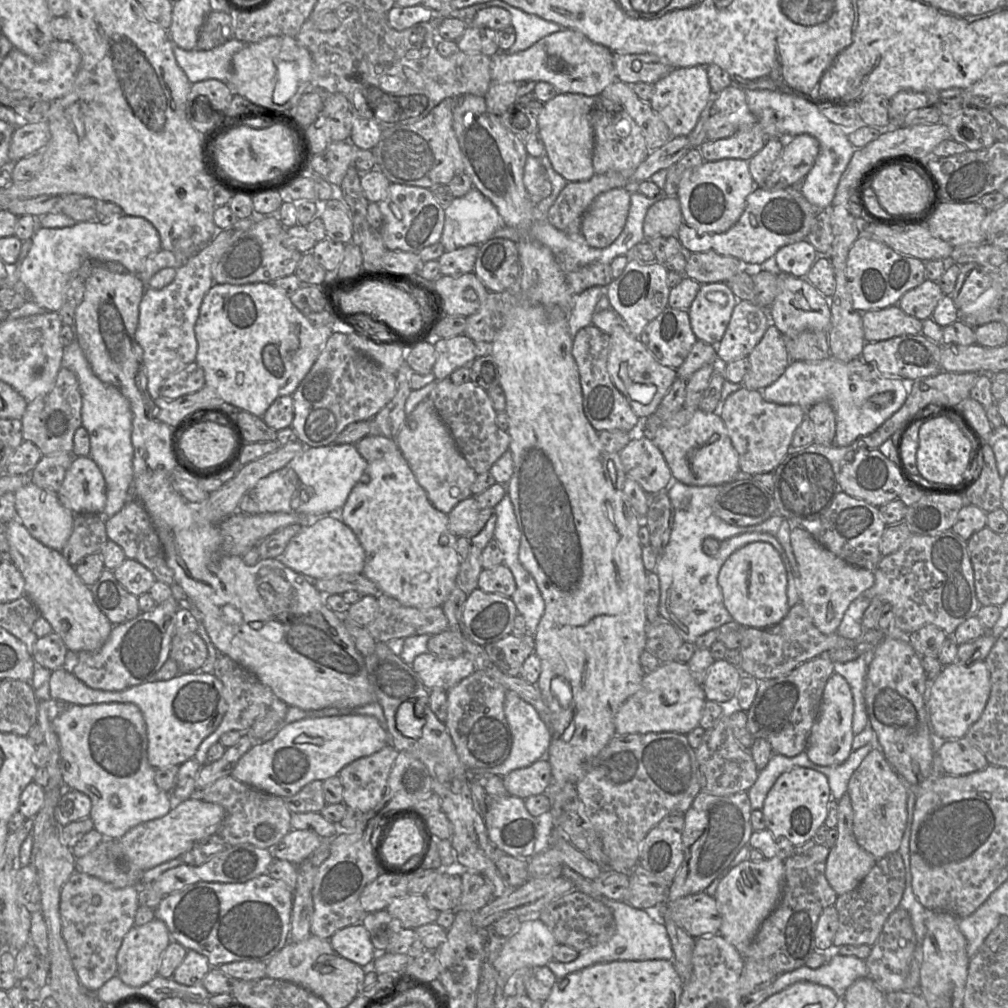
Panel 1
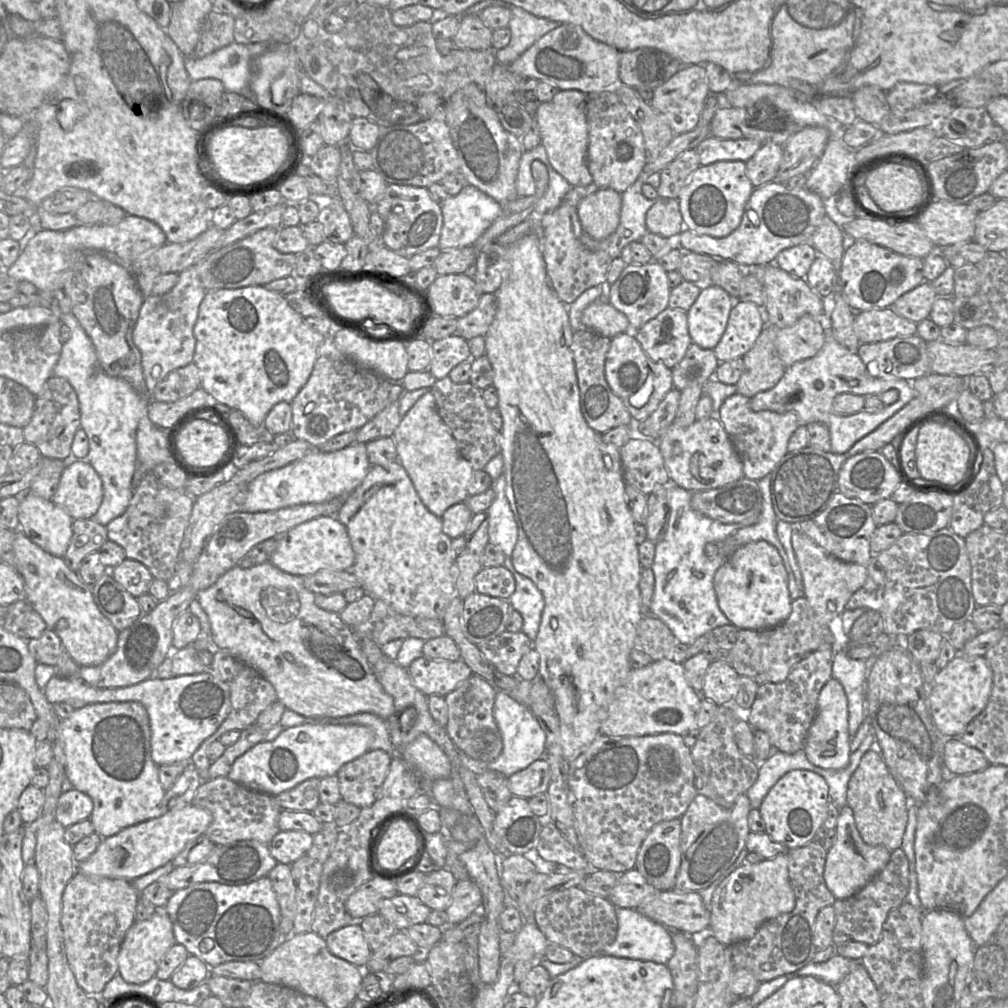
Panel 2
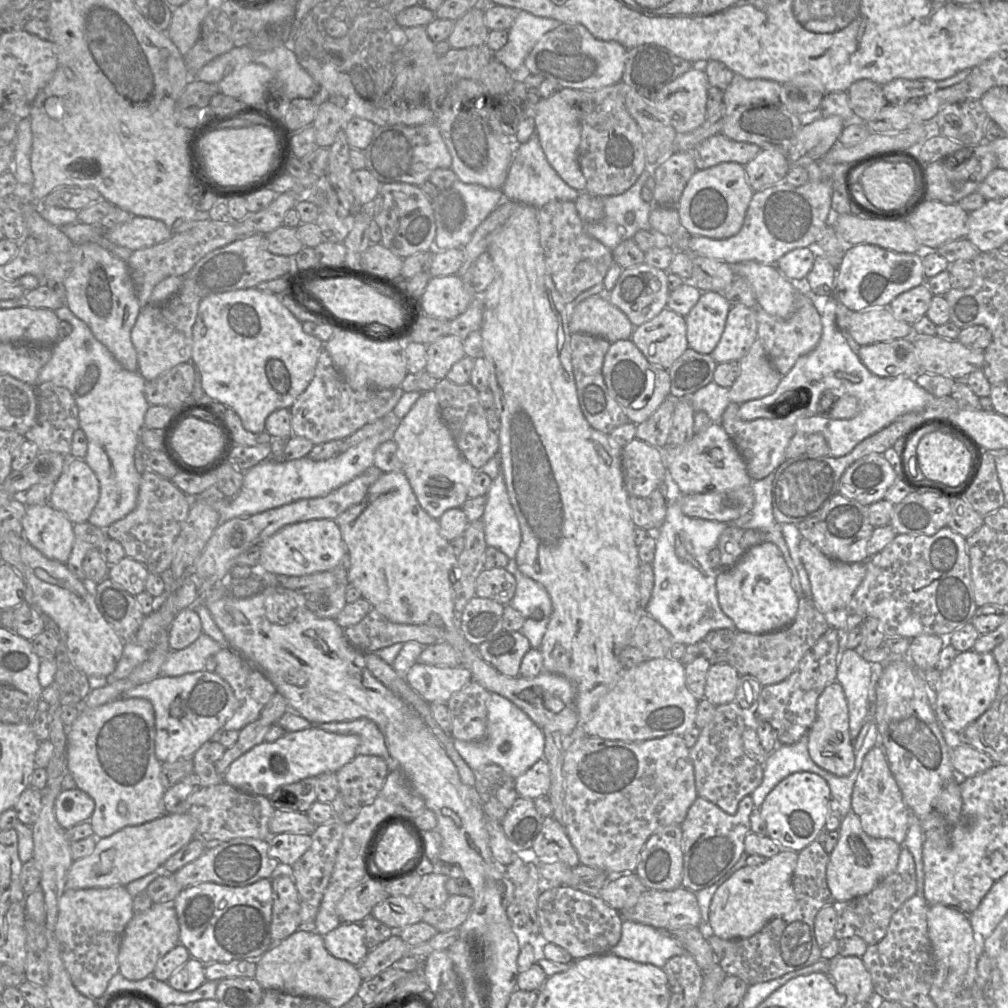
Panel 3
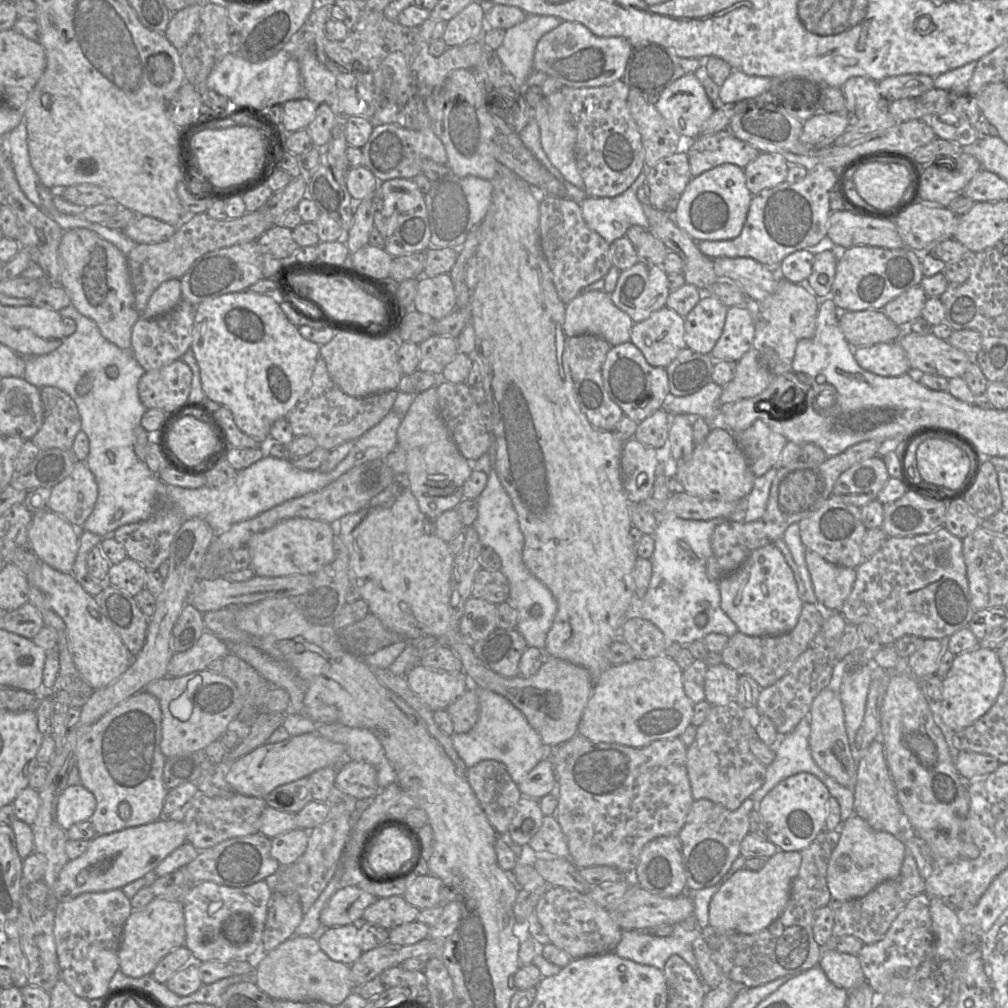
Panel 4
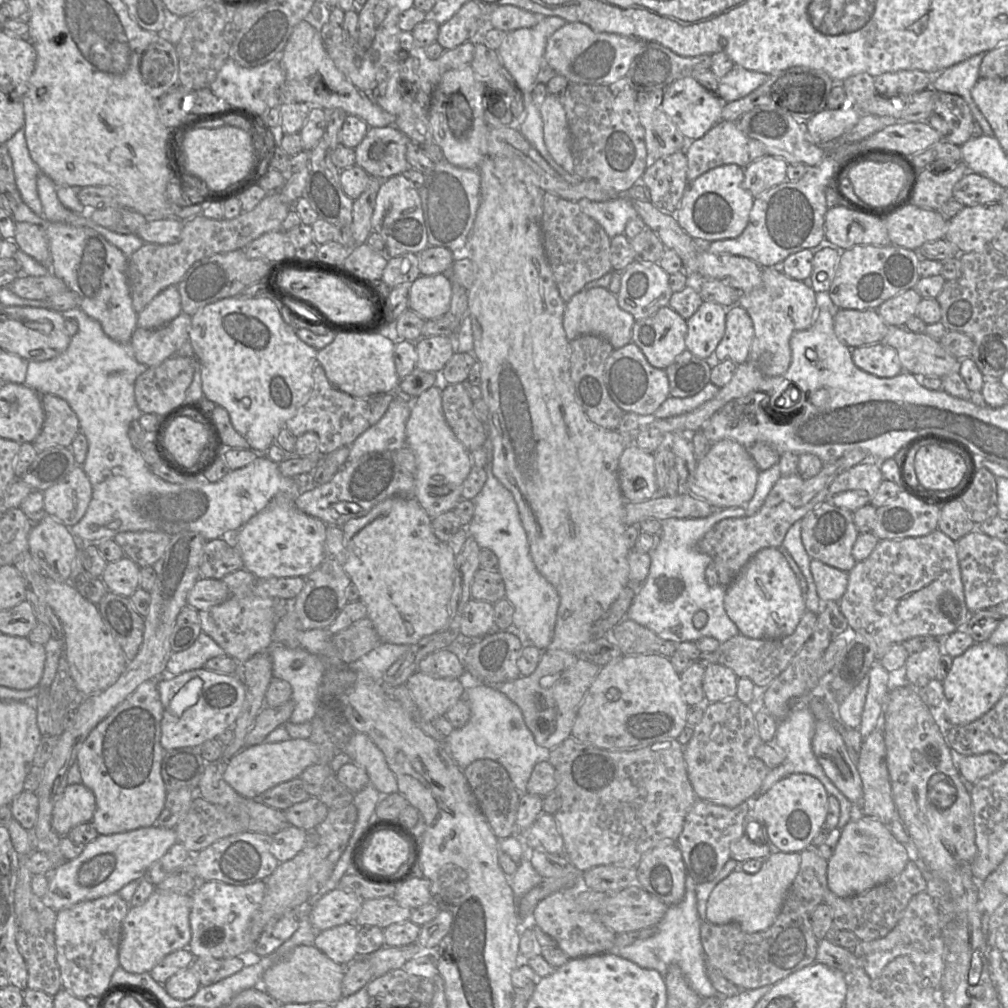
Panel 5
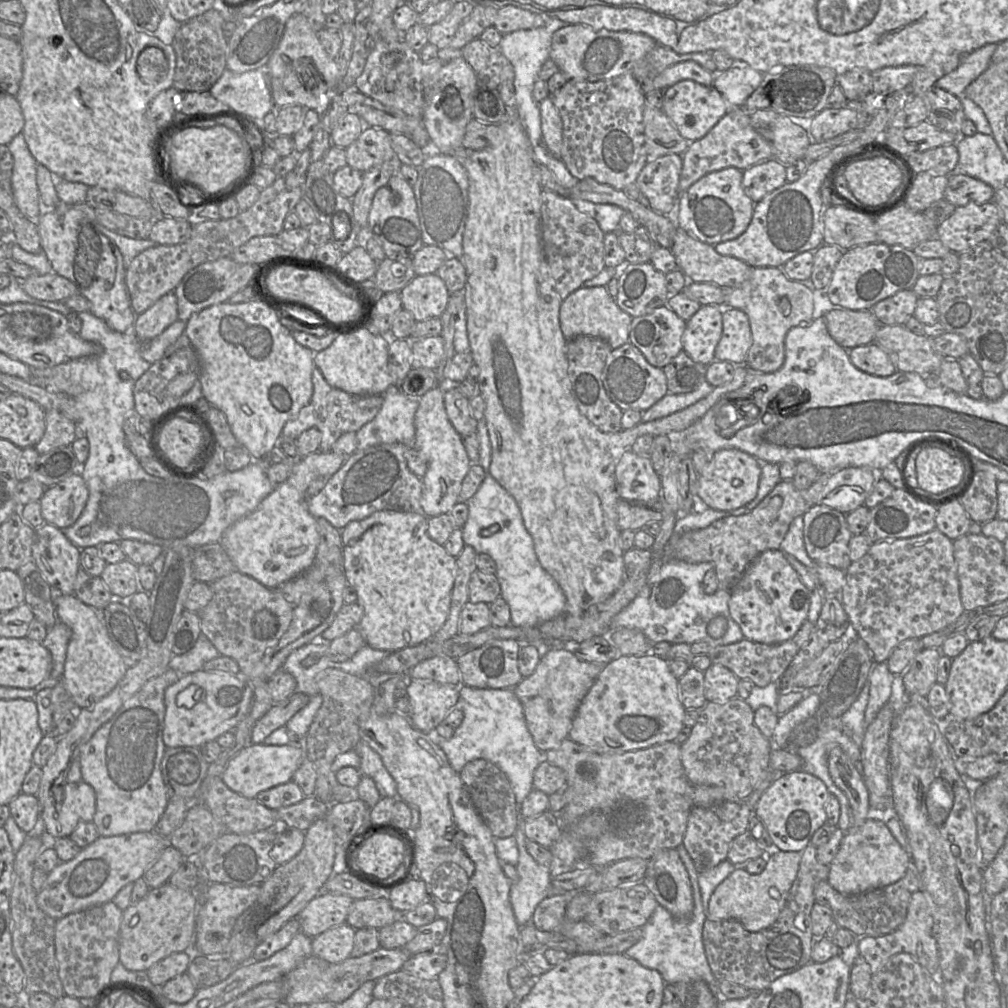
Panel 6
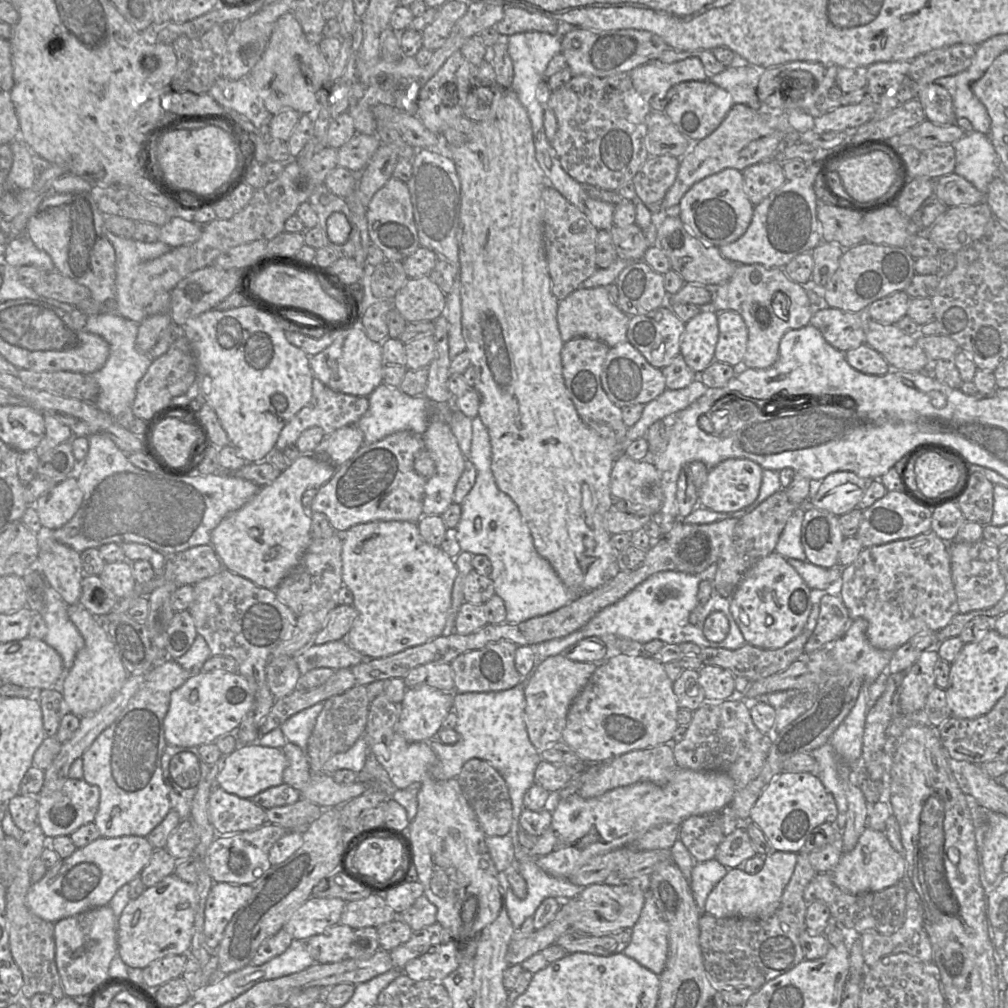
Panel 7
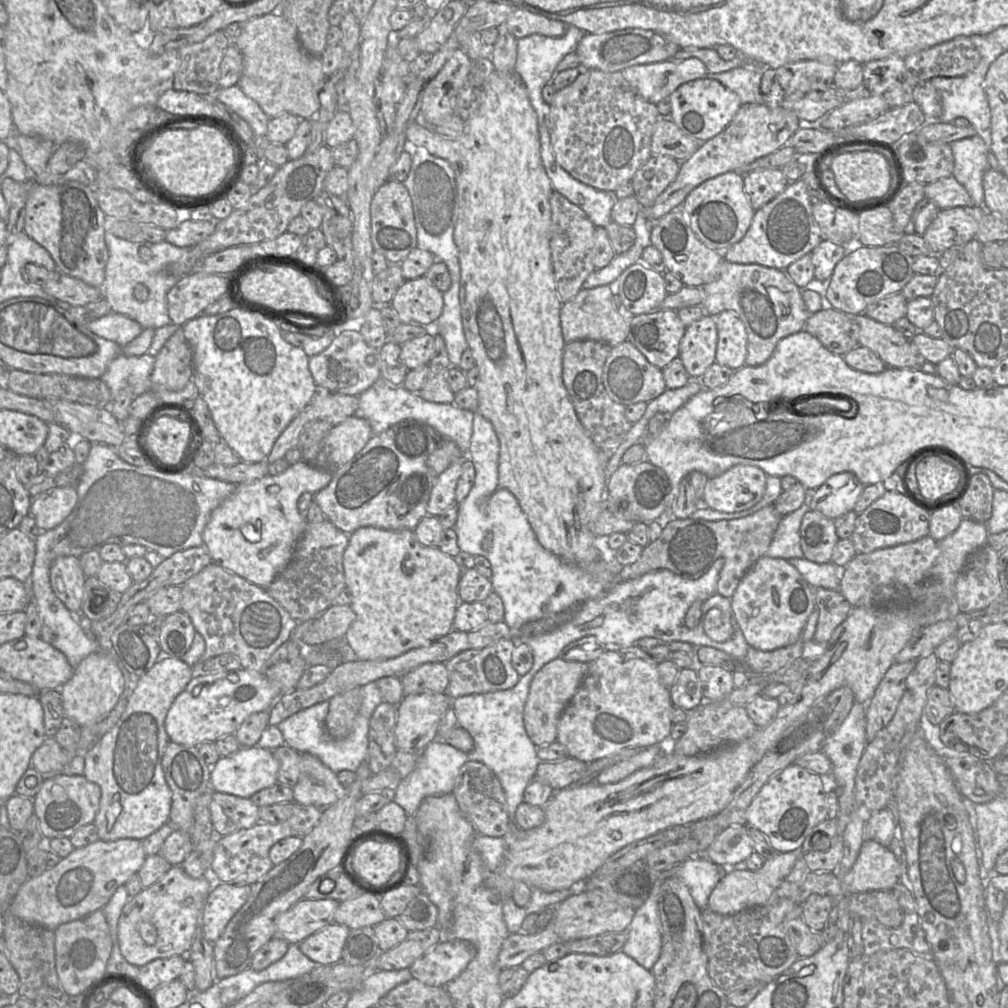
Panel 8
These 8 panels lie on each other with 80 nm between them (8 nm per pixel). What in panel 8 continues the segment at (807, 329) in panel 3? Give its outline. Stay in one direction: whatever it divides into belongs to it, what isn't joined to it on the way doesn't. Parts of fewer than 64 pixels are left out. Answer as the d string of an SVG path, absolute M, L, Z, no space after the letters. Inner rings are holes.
M723 259L718 277L703 286L705 298L702 308L716 317L722 311L732 311L739 316L747 333L745 365L759 366L772 355L777 343L784 337L804 330L811 313L808 311L800 289L785 270L759 264L730 263Z

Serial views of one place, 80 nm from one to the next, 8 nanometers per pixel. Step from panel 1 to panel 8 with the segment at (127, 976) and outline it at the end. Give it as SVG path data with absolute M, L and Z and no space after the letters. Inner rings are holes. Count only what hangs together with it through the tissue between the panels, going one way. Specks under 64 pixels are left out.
M181 865L171 866L156 883L130 897L118 921L121 954L132 965L143 965L158 958L186 956L192 944L197 917L215 884L211 876L192 878Z

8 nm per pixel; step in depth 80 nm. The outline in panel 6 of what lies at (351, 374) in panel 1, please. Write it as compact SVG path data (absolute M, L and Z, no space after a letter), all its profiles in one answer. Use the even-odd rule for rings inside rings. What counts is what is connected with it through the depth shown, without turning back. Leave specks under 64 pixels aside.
M314 365L312 370L313 394L309 404L303 407L298 415L287 421L282 429L282 436L296 440L304 431L317 428L322 439L319 452L327 453L333 444L347 432L357 432L365 424L372 421L380 411L383 396L355 396L330 386L319 368Z

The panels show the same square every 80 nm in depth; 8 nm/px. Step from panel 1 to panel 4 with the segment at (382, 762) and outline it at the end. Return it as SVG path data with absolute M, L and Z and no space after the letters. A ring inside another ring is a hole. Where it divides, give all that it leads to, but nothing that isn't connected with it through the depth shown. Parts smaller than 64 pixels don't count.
M353 760L337 769L335 786L357 800L374 797L380 790L376 769L369 763Z

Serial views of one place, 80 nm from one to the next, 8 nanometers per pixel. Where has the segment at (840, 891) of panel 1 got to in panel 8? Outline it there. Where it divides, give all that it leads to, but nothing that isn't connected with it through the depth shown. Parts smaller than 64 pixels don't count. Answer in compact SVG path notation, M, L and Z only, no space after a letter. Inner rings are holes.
M874 840L863 841L851 871L842 879L848 892L891 890L900 882L901 866L889 847Z

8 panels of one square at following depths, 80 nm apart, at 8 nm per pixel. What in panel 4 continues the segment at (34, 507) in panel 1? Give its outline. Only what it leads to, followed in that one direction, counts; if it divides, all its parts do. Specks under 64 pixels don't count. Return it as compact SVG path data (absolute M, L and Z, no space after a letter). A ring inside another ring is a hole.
M44 510L33 514L28 527L28 542L40 561L59 572L71 573L79 548L79 528L50 510Z

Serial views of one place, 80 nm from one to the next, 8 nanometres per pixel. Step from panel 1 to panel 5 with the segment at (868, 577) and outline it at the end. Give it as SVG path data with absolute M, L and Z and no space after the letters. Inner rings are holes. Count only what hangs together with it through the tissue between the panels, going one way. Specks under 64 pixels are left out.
M816 559L811 560L810 569L821 602L839 602L847 589L848 572L829 566Z

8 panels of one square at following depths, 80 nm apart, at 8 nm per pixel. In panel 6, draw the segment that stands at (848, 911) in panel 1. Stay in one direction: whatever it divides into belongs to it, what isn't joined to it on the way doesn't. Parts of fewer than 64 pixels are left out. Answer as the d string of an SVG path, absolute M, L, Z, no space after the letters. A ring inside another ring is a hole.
M910 866L896 883L883 888L871 889L858 895L842 895L827 880L819 882L814 889L815 901L830 908L834 922L849 930L856 938L879 937L896 930L905 920L910 898L921 891L921 881L916 870Z

